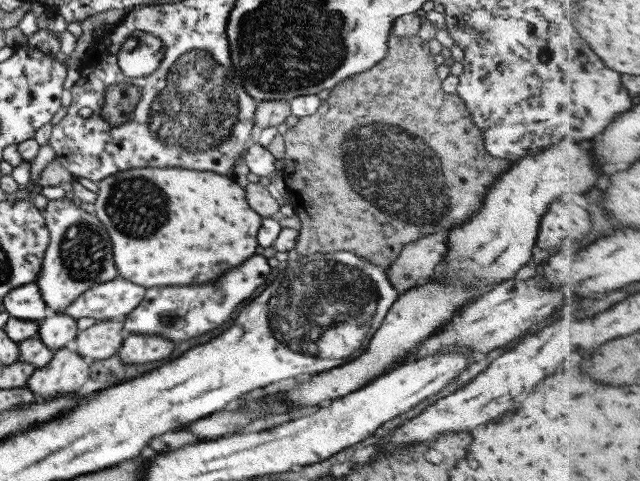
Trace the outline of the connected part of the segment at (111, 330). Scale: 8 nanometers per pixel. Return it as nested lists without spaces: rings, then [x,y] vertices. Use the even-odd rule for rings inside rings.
[[[122,319],[96,321],[90,327],[78,331],[74,338],[74,351],[80,357],[90,357],[92,361],[112,357],[124,339]]]

